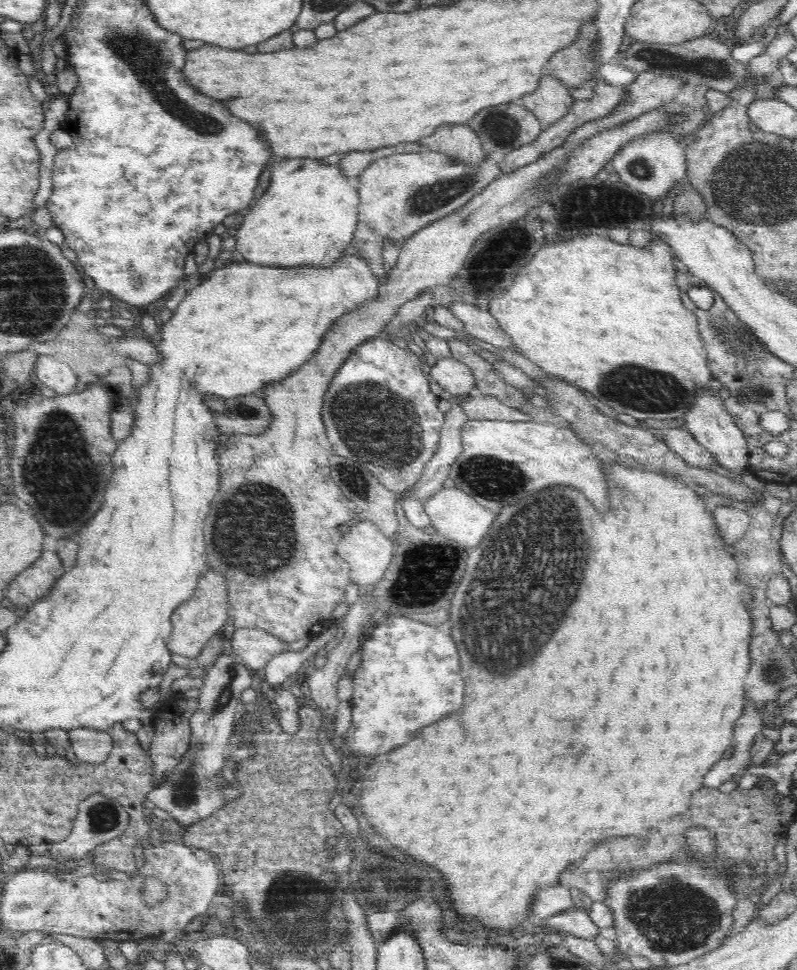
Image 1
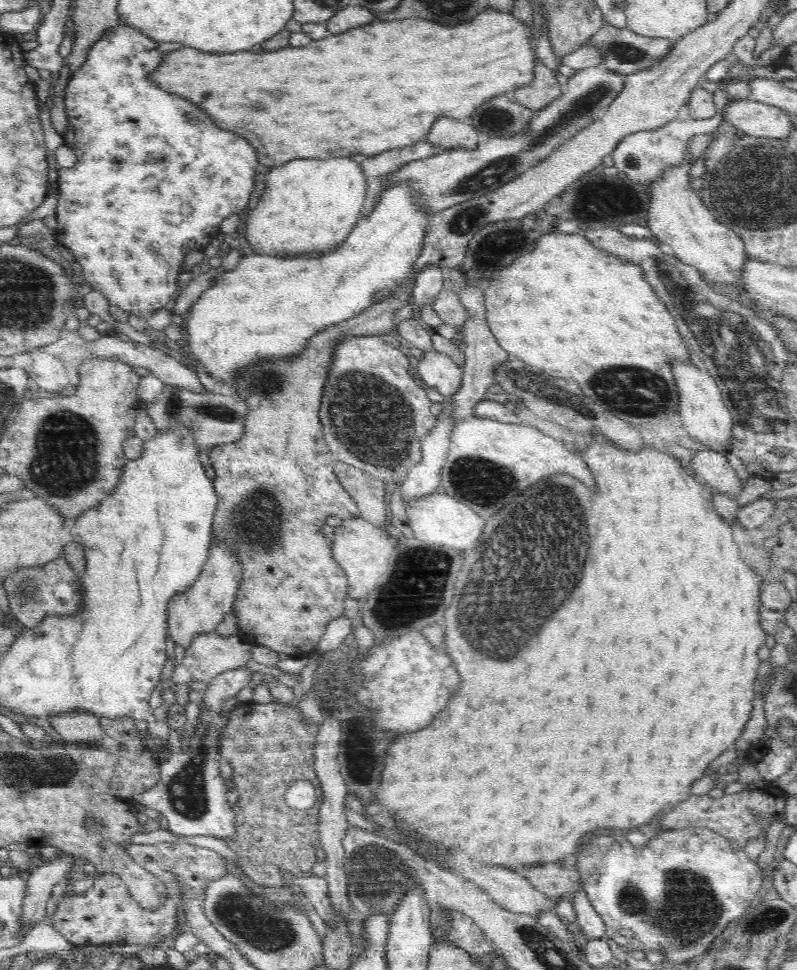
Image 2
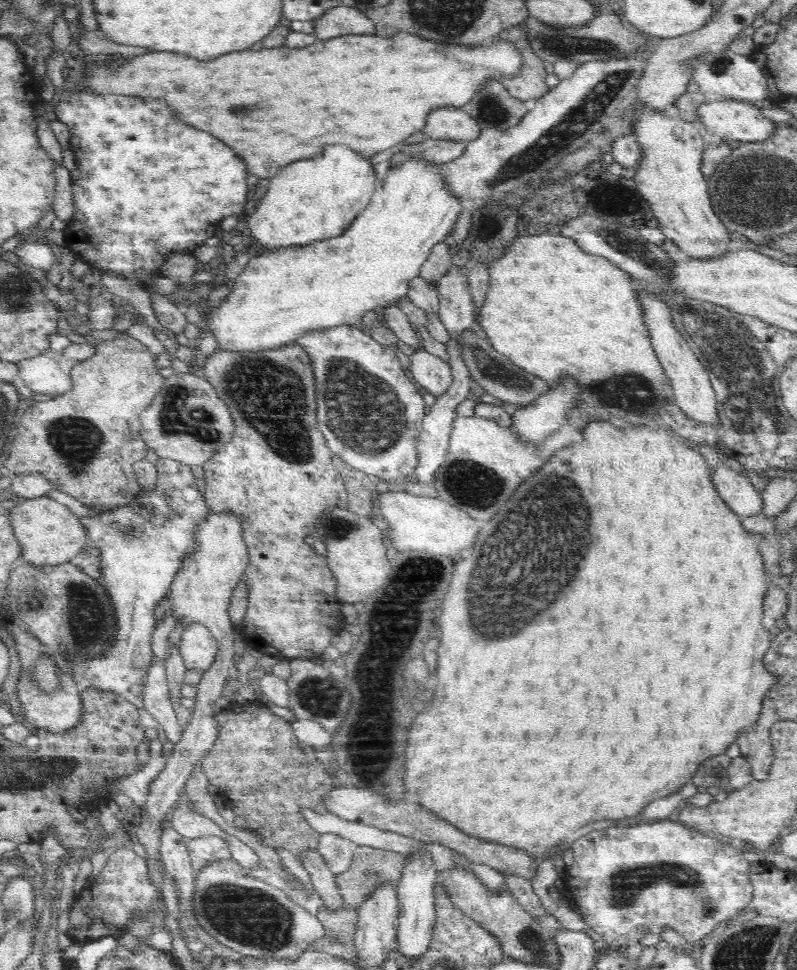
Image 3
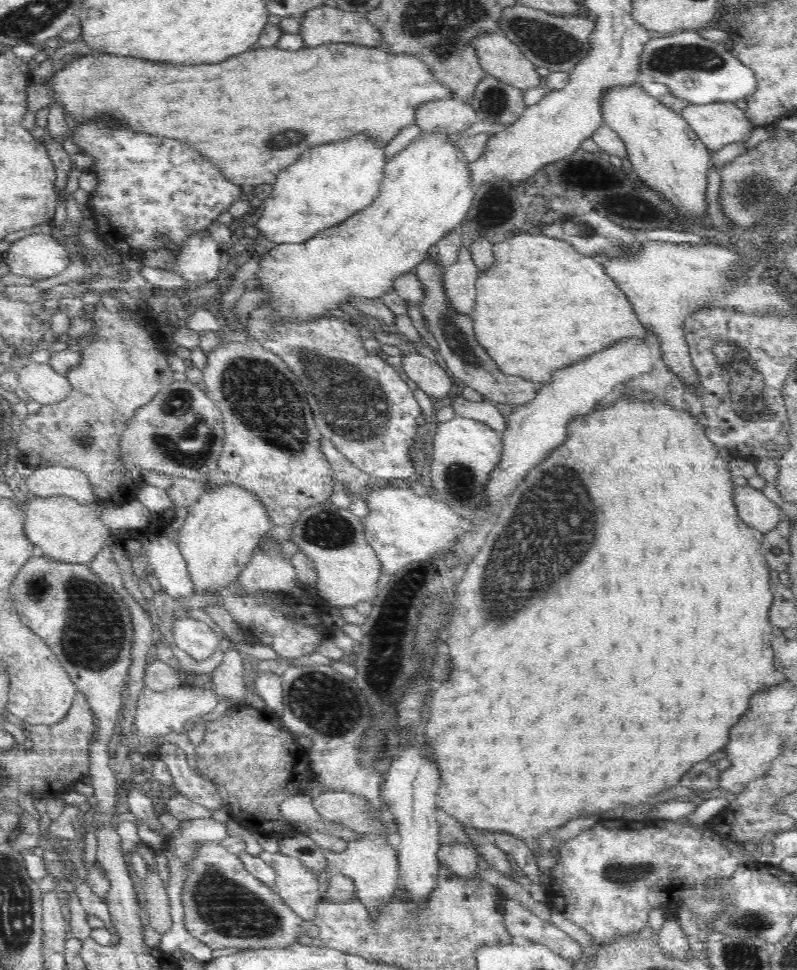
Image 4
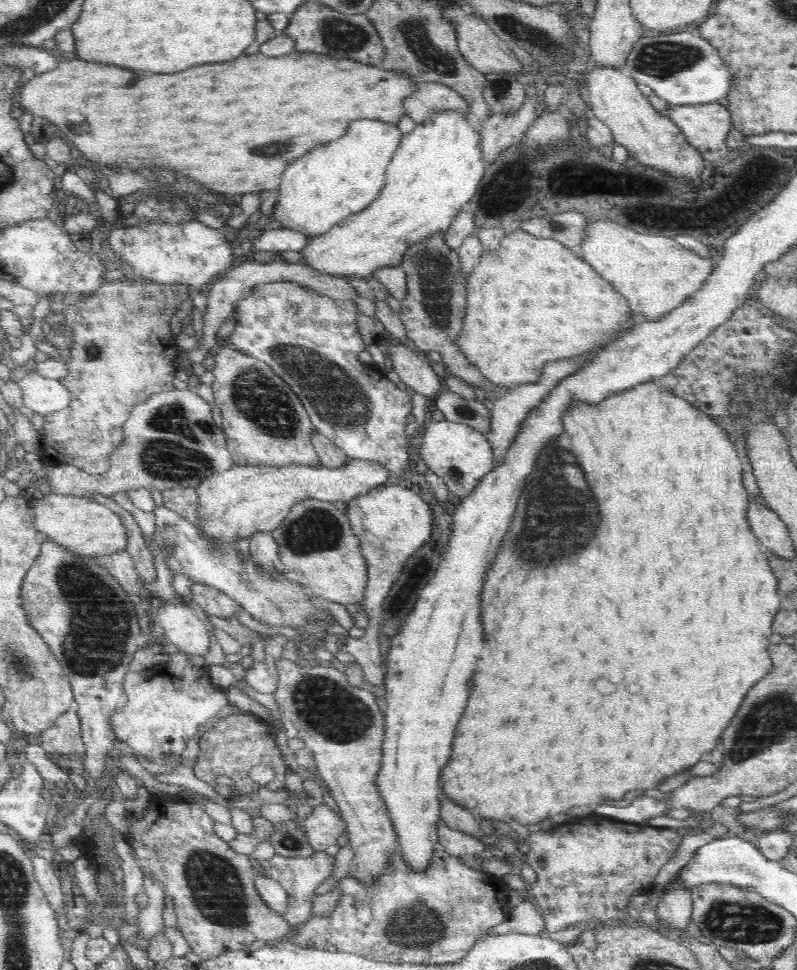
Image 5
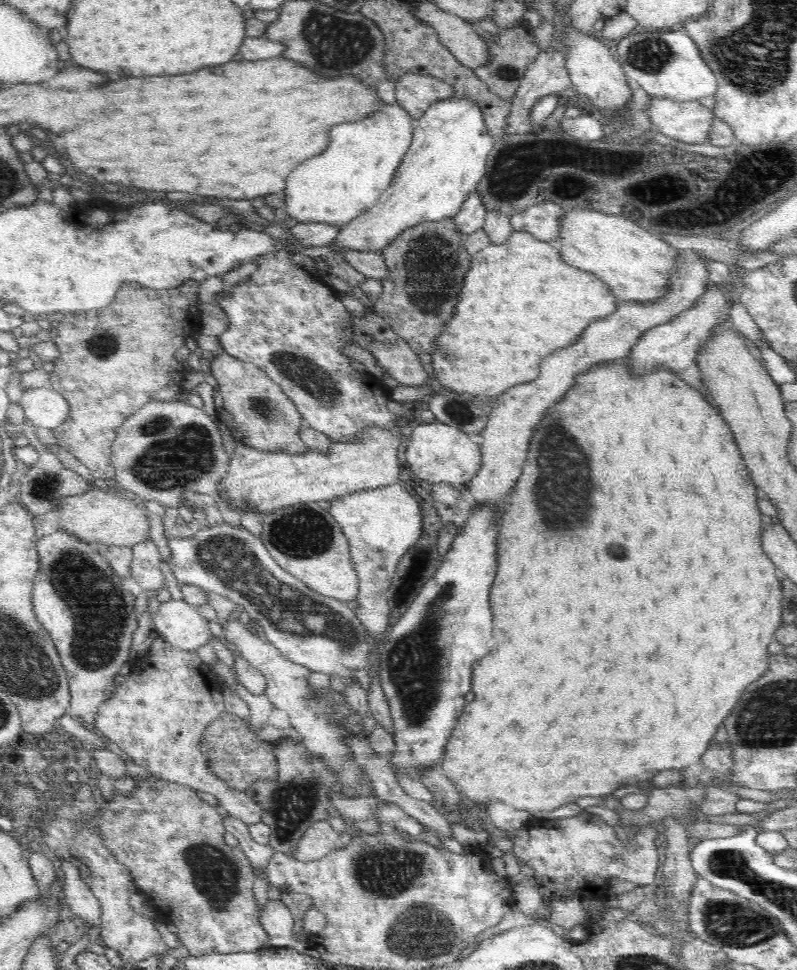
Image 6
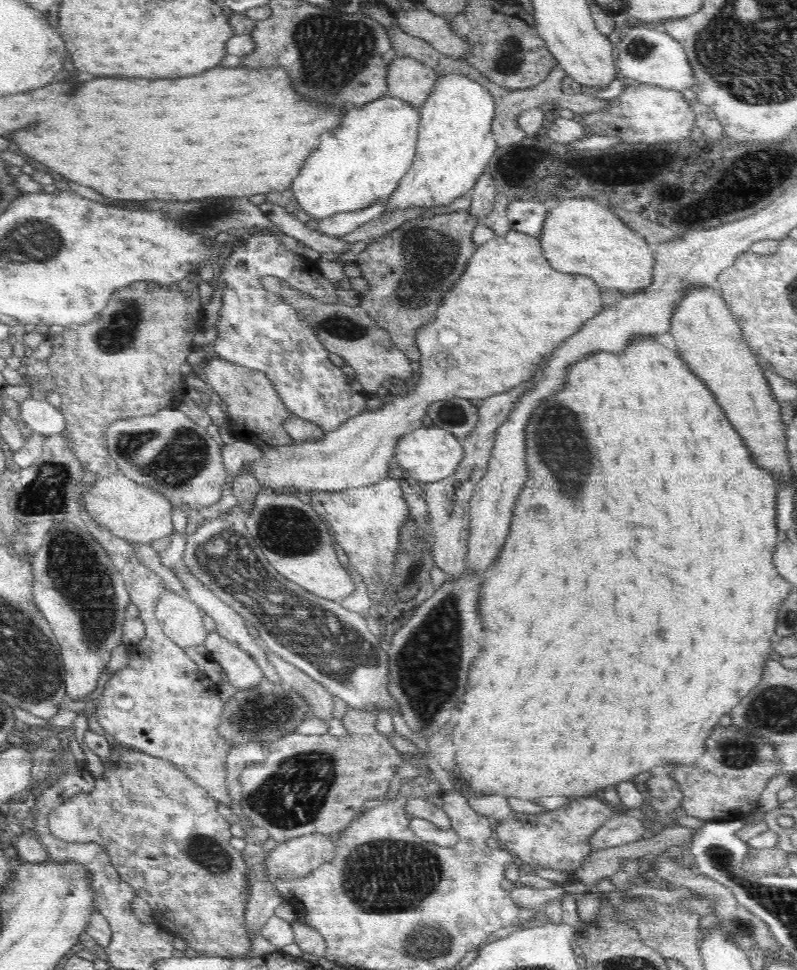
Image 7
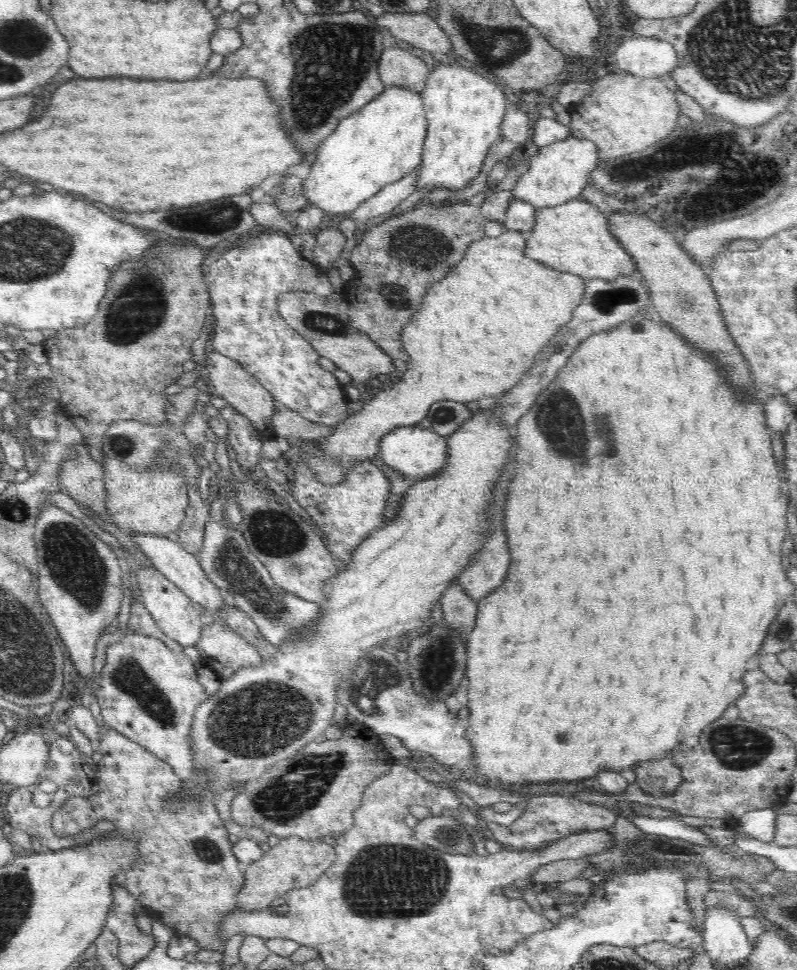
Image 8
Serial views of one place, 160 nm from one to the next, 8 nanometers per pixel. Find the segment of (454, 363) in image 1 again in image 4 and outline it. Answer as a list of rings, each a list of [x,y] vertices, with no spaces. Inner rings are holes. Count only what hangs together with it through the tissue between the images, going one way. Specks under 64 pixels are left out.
[[[418,353],[408,354],[402,359],[402,370],[430,397],[443,398],[452,390],[451,376],[441,362],[431,362]]]

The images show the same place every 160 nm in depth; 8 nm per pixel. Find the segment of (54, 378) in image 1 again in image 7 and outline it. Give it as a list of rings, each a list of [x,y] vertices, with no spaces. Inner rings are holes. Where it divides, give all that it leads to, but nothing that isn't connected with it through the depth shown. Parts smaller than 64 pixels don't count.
[[[26,398],[20,402],[20,417],[24,426],[44,437],[58,435],[65,430],[65,418],[61,411],[45,400]]]

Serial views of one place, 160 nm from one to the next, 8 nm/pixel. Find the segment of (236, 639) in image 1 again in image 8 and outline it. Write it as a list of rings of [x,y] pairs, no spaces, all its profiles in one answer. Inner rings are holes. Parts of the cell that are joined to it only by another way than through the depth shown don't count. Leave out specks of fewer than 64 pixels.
[[[138,566],[136,575],[144,606],[149,610],[160,630],[183,647],[195,645],[201,639],[201,630],[204,627],[200,622],[200,615],[204,612],[204,608],[188,598],[155,567]]]

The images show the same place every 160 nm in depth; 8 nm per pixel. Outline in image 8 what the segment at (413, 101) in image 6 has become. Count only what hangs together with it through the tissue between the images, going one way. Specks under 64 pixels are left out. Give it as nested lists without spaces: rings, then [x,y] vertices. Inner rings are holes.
[[[389,46],[382,51],[378,68],[386,87],[401,86],[419,94],[430,72],[422,59],[397,46]]]

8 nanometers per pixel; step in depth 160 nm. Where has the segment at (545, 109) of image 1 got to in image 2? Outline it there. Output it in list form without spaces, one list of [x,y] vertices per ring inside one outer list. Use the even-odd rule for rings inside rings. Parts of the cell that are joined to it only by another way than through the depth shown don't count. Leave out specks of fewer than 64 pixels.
[[[538,58],[533,71],[534,80],[518,87],[510,96],[516,103],[537,112],[552,100],[559,99],[564,94],[565,87],[562,78]]]

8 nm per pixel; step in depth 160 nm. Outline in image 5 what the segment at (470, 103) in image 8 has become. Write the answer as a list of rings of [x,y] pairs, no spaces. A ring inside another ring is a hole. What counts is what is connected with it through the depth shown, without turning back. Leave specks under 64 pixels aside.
[[[443,110],[417,123],[416,127],[404,135],[400,146],[394,152],[386,172],[386,182],[380,196],[363,211],[351,214],[328,232],[308,240],[306,248],[300,250],[306,265],[315,271],[338,277],[374,277],[376,269],[398,267],[404,252],[414,243],[426,240],[435,232],[444,231],[451,225],[454,217],[475,194],[484,178],[486,162],[482,159],[480,133],[475,120],[466,119],[462,113]]]

